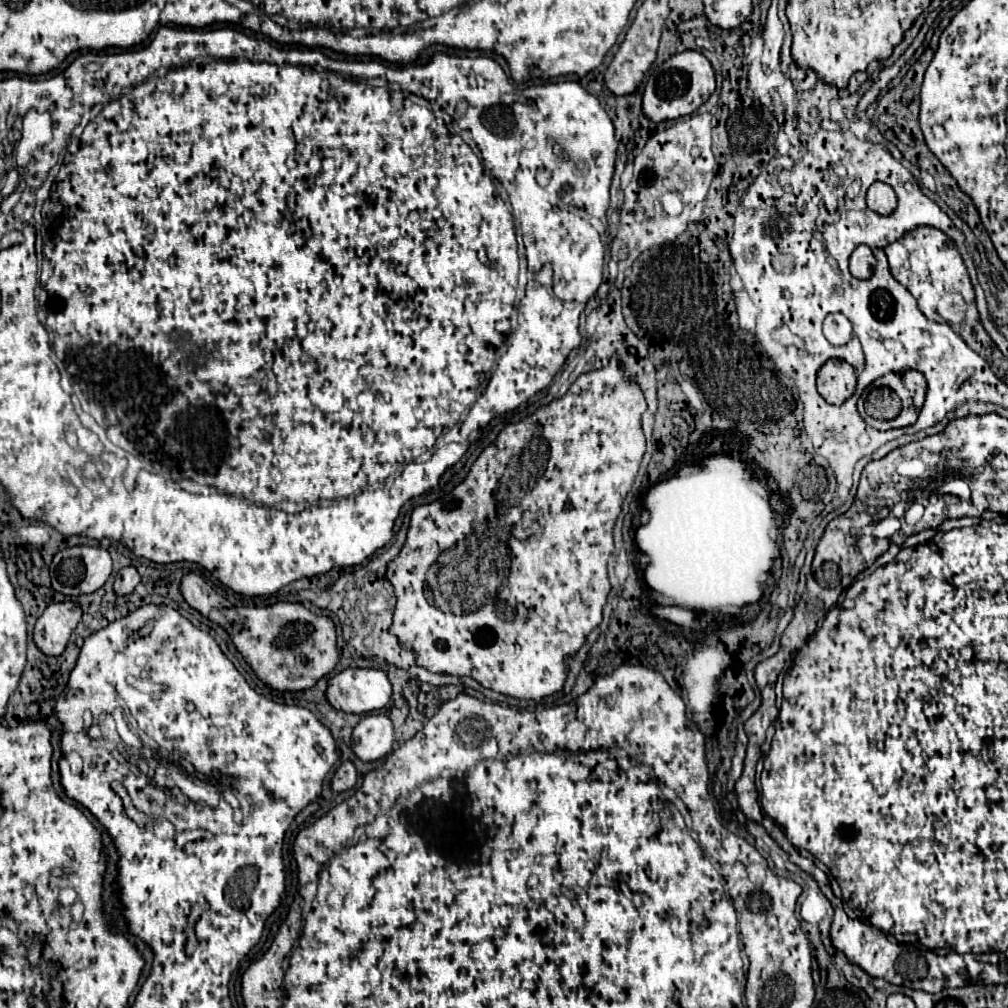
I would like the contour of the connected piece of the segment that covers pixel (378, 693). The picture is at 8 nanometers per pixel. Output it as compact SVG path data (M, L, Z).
M344 669L328 681L330 705L344 713L370 713L382 709L392 695L392 683L382 669Z

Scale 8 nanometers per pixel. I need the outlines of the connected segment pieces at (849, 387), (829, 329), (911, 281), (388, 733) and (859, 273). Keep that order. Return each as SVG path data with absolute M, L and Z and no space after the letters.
M828 359L816 375L818 393L832 405L842 405L856 387L856 373L852 365L842 359Z
M830 313L824 319L824 337L832 345L844 345L852 339L852 325L842 313Z
M918 227L910 233L906 233L902 239L890 243L884 247L886 257L890 261L890 271L892 277L902 283L918 301L918 309L930 319L930 321L942 321L942 317L936 311L936 303L940 301L940 297L944 293L960 293L964 297L964 301L968 303L968 329L956 329L958 335L964 337L964 341L978 353L988 355L988 351L998 351L994 341L988 337L988 333L984 331L980 319L978 319L978 311L974 305L974 289L970 285L970 277L968 271L962 263L962 257L954 245L954 241L942 233L936 227Z
M366 715L352 733L352 749L362 761L376 761L392 751L394 729L386 715Z
M858 245L850 255L850 273L856 279L868 279L876 267L876 259L868 245Z

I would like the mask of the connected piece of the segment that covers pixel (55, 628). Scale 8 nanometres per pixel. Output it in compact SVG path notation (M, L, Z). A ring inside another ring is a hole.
M74 601L52 603L38 617L34 627L34 643L44 655L62 655L70 635L80 623L82 609Z

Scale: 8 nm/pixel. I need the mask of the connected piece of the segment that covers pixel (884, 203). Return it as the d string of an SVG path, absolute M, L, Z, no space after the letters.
M876 181L868 187L866 203L868 203L868 209L872 209L880 215L890 215L892 209L896 207L896 193L888 183Z

